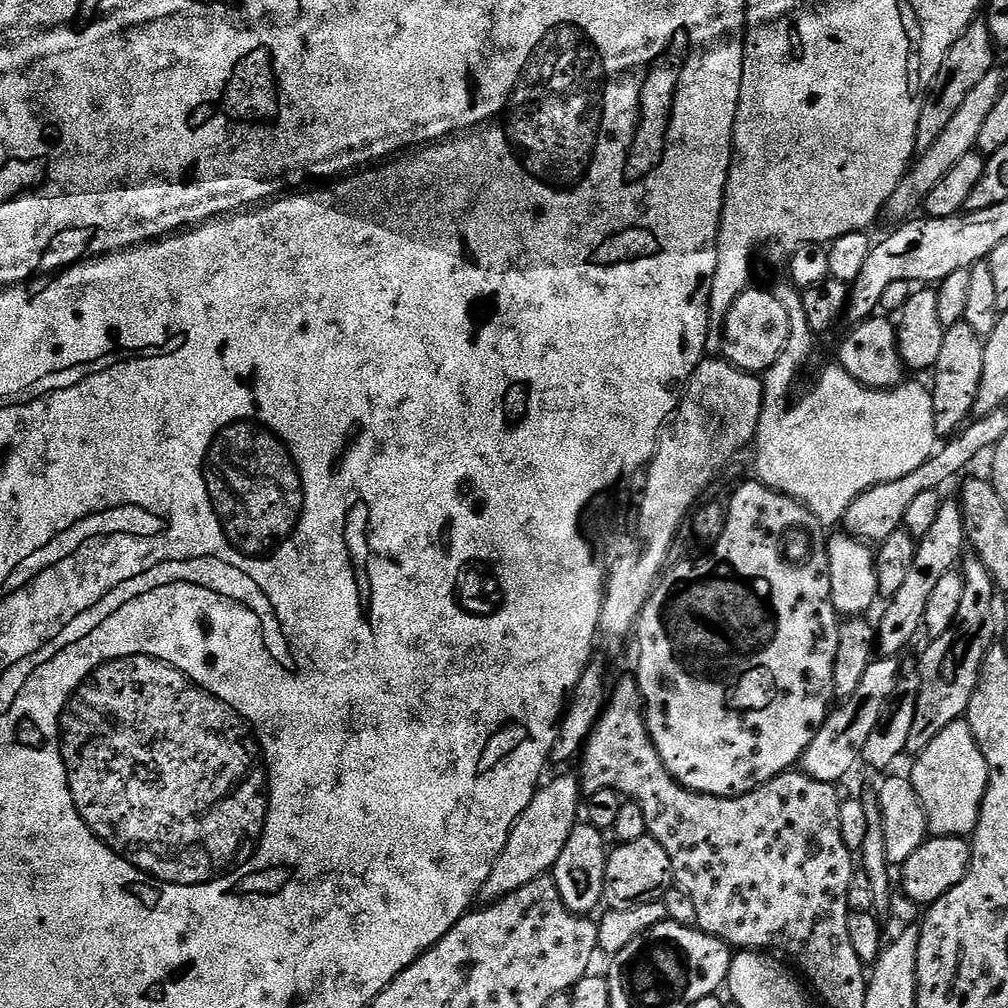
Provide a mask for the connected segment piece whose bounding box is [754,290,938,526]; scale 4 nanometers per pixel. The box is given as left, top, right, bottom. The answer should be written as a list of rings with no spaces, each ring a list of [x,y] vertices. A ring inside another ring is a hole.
[[[792,290],[789,296],[786,296],[788,305],[788,313],[790,314],[790,322],[792,323],[792,338],[790,347],[785,350],[775,366],[763,373],[764,381],[764,409],[760,415],[760,428],[756,432],[754,441],[754,449],[756,448],[756,472],[755,479],[760,483],[765,484],[767,488],[772,488],[776,492],[781,492],[787,496],[793,496],[795,500],[801,500],[803,504],[813,512],[819,523],[825,526],[831,524],[839,525],[843,521],[846,510],[850,506],[850,502],[854,502],[854,498],[858,498],[866,490],[870,490],[874,486],[878,486],[882,482],[894,482],[898,478],[906,478],[906,474],[910,474],[914,470],[918,470],[918,466],[922,466],[922,462],[926,462],[932,456],[932,453],[937,451],[938,437],[934,430],[934,406],[932,405],[932,393],[927,387],[924,388],[920,384],[911,384],[905,382],[899,388],[885,390],[882,388],[867,388],[864,384],[859,384],[854,378],[843,374],[837,376],[824,376],[812,389],[809,390],[808,396],[801,398],[797,404],[788,405],[788,395],[792,392],[792,387],[796,384],[796,379],[800,376],[800,371],[804,368],[804,363],[812,356],[812,340],[814,334],[808,329],[806,322],[806,310],[800,301],[801,293]]]

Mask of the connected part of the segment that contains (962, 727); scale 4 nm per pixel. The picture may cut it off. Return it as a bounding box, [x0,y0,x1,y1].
[910,719,988,837]

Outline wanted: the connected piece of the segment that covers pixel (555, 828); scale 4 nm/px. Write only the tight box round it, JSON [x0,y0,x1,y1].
[479,775,582,905]

